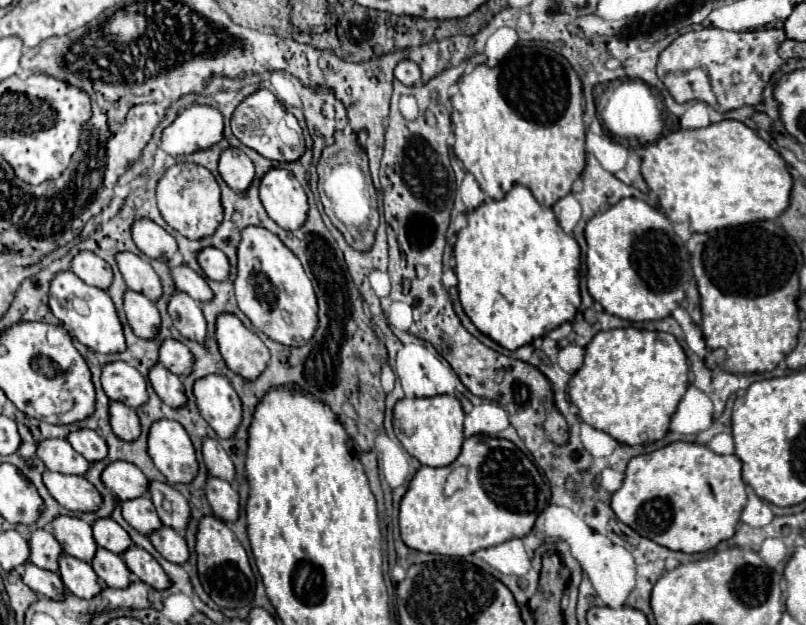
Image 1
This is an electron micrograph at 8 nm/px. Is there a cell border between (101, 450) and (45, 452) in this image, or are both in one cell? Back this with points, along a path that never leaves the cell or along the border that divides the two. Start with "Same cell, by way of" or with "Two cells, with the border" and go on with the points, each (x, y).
Two cells, with the border (66, 439), (78, 454), (82, 454), (91, 463)

